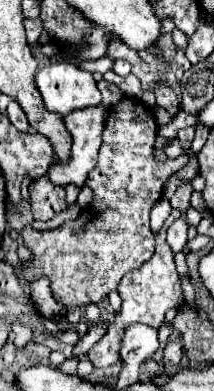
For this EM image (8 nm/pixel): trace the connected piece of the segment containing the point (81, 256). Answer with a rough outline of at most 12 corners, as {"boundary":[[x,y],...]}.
{"boundary":[[137,98],[107,108],[95,200],[25,226],[25,280],[101,302],[155,252],[149,212],[187,158],[153,160]]}

